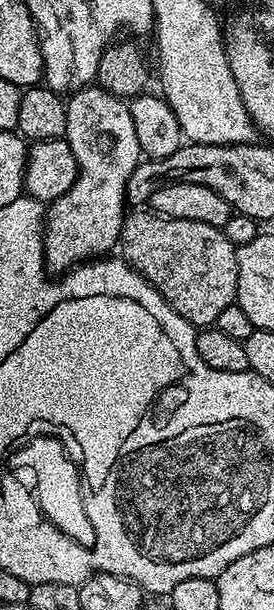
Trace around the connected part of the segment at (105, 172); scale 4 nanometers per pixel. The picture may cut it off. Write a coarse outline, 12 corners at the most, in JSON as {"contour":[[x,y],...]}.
{"contour":[[66,97],[75,185],[45,212],[55,274],[119,244],[141,161],[128,101]]}

